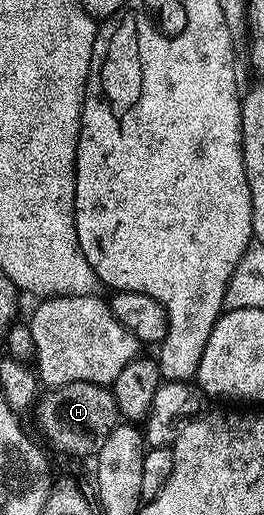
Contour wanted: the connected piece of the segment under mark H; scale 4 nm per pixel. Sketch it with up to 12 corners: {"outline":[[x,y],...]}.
{"outline":[[57,385],[34,411],[47,443],[95,458],[118,424],[111,388]]}

